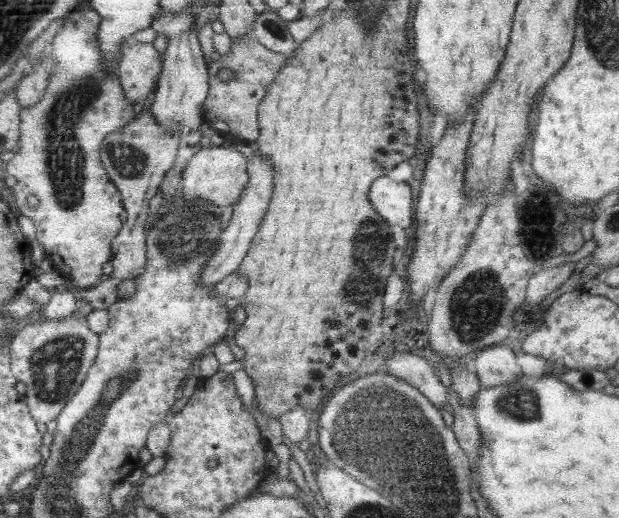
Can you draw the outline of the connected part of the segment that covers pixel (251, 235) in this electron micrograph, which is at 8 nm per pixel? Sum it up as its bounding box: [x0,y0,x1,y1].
[202,142,277,289]

